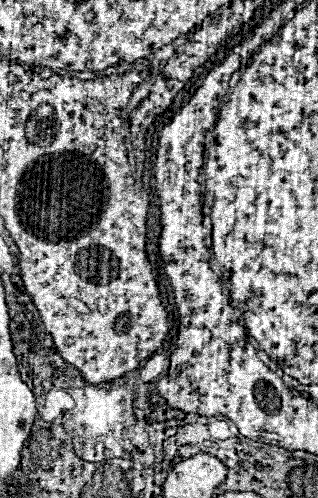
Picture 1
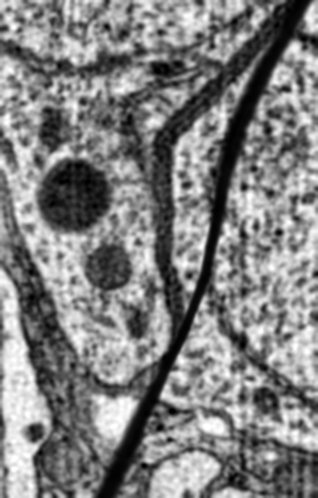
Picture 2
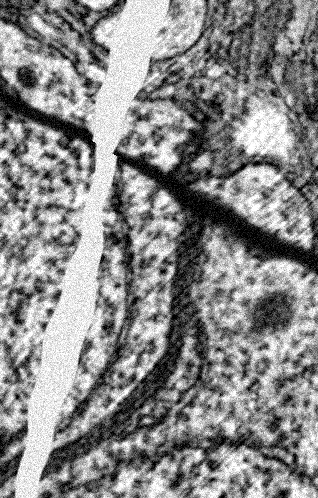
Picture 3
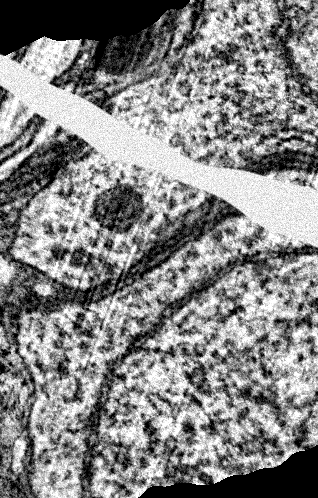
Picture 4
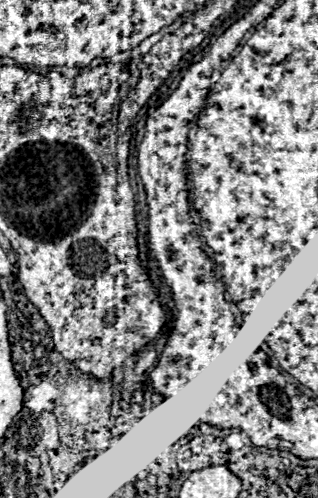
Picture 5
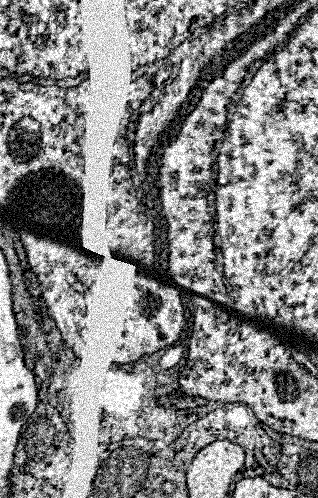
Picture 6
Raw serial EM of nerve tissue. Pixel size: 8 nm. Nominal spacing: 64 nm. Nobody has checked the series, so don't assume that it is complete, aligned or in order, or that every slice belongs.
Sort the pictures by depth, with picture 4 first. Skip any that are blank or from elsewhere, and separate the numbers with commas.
4, 3, 2, 6, 1, 5

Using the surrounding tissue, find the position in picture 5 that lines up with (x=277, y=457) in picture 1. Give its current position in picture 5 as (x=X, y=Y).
(x=290, y=467)

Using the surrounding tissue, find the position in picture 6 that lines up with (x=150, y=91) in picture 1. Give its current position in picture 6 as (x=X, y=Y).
(x=158, y=104)

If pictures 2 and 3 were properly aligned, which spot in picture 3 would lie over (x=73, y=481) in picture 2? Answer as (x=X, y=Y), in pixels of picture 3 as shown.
(x=296, y=63)

